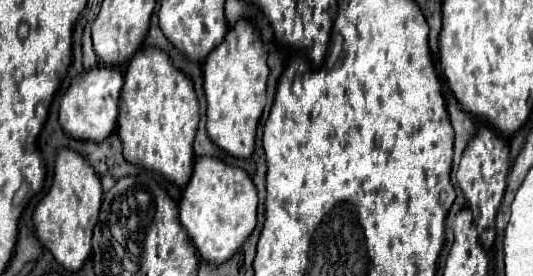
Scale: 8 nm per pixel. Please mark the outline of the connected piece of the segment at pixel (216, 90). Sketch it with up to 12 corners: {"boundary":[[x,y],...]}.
{"boundary":[[237,21],[203,67],[207,135],[249,157],[267,53]]}

